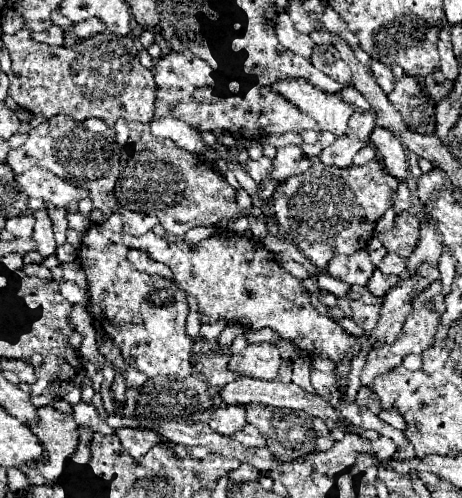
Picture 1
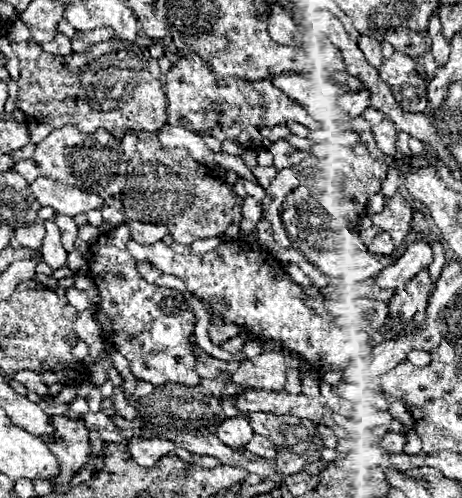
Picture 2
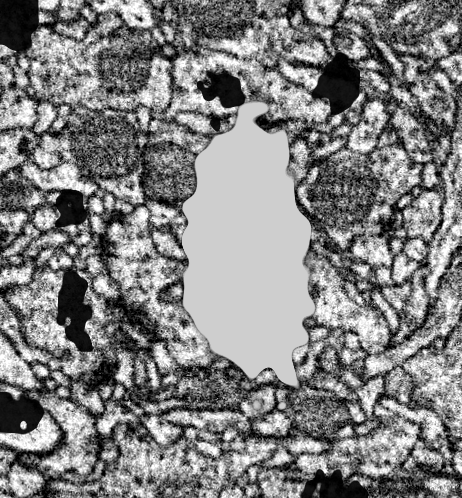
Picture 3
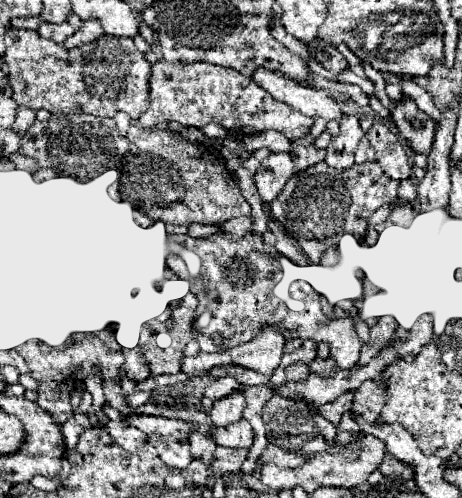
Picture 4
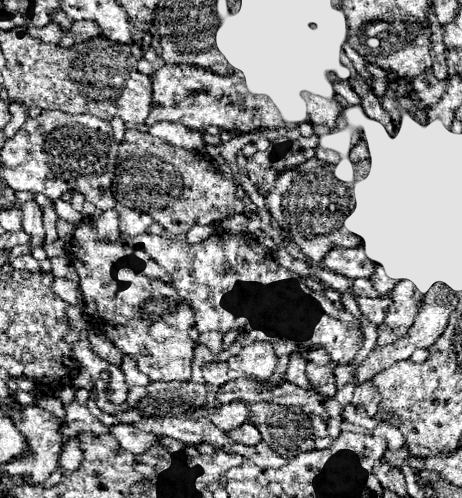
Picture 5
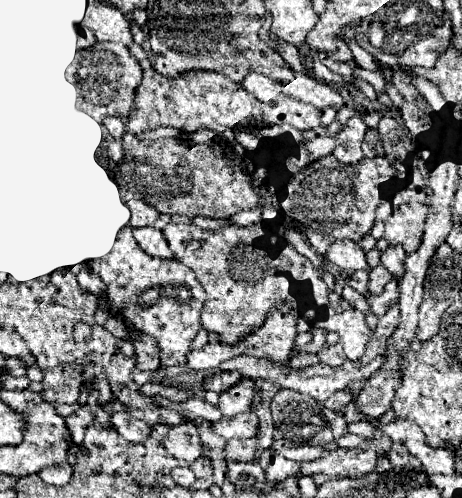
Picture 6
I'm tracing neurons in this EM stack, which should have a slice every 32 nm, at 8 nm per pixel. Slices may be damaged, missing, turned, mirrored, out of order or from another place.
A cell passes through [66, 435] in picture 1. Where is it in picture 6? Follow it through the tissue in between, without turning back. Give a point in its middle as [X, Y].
[48, 439]

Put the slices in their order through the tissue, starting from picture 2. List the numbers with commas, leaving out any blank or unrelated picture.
2, 1, 5, 3, 4, 6

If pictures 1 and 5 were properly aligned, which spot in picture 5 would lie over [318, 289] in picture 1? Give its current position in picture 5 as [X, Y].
[315, 284]

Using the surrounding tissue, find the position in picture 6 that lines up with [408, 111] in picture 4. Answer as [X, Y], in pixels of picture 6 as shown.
[416, 104]

